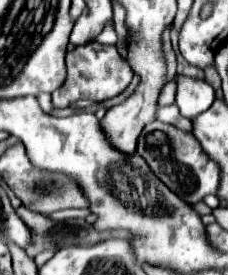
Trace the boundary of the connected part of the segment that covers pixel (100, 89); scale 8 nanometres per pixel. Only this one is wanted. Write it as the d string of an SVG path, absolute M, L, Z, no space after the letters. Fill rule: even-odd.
M96 41L78 45L72 51L68 51L66 53L66 67L68 67L66 83L58 91L52 93L54 107L68 107L76 99L104 101L104 99L116 97L118 93L122 93L128 87L128 83L134 77L130 65L120 59L116 45L102 45Z

